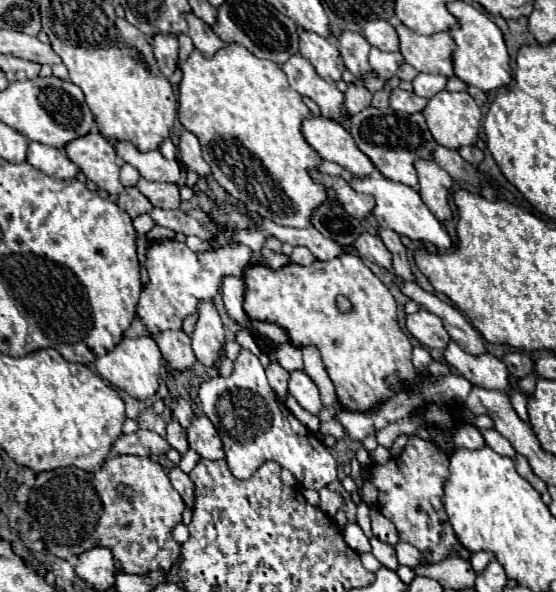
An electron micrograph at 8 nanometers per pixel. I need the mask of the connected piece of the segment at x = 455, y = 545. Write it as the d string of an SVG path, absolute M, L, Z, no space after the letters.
M420 438L410 440L398 458L392 458L382 466L374 464L370 468L370 480L378 488L380 514L396 526L400 540L418 548L422 558L428 562L442 562L452 554L466 560L470 558L470 552L456 538L442 504L446 478L448 456L434 442Z

